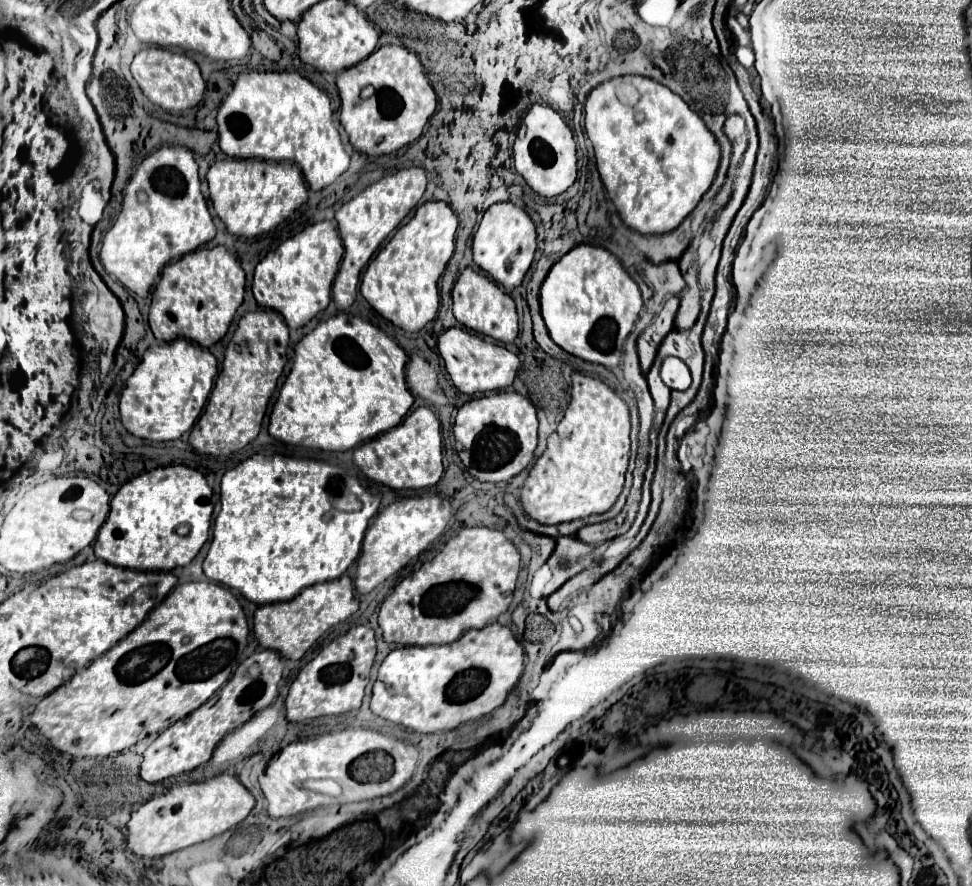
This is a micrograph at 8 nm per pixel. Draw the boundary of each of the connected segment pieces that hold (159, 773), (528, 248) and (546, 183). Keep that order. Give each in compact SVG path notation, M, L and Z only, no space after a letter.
M268 648L256 650L248 656L232 678L198 710L188 714L186 718L178 720L176 724L168 726L160 736L146 748L144 762L140 766L140 776L146 782L162 782L166 778L178 776L182 772L194 770L200 764L208 762L216 744L234 728L248 722L256 712L270 706L278 696L278 684L284 672L284 658Z
M512 202L492 204L484 212L482 222L474 234L472 252L474 252L474 262L484 272L488 272L492 280L502 284L506 290L516 288L518 284L522 284L536 252L536 226L530 214Z
M534 104L530 108L530 112L524 116L522 120L522 130L524 134L520 134L514 142L514 166L516 170L522 174L522 178L528 182L528 186L536 192L540 192L542 196L546 198L552 198L552 196L558 196L562 194L564 190L568 190L574 180L576 180L576 142L574 142L574 136L572 136L572 130L570 126L564 122L564 118L550 106L544 106L544 104Z

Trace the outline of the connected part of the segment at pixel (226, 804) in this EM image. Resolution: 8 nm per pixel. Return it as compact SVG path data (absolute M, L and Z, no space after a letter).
M220 774L204 782L172 786L132 812L128 822L128 848L142 858L158 858L230 830L242 822L252 808L252 792L230 774Z

